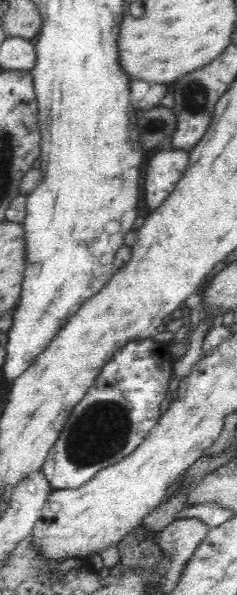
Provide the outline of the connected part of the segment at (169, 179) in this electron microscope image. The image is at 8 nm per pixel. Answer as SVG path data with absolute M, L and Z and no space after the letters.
M162 147L145 169L143 195L147 209L154 212L175 189L188 166L189 154L181 149Z

